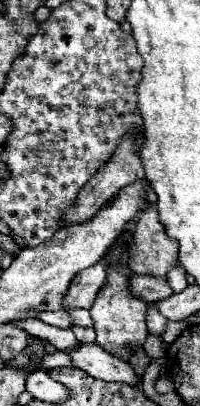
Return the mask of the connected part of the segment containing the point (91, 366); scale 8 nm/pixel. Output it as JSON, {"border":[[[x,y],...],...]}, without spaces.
{"border":[[[96,343],[92,345],[80,345],[78,349],[72,349],[68,353],[78,369],[84,373],[90,373],[96,379],[102,381],[120,381],[128,385],[140,385],[140,375],[134,371],[128,361],[110,355]]]}

